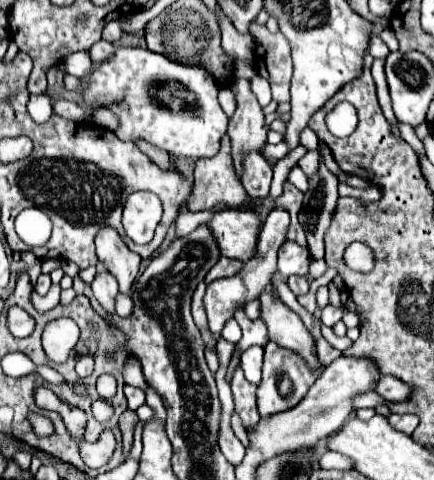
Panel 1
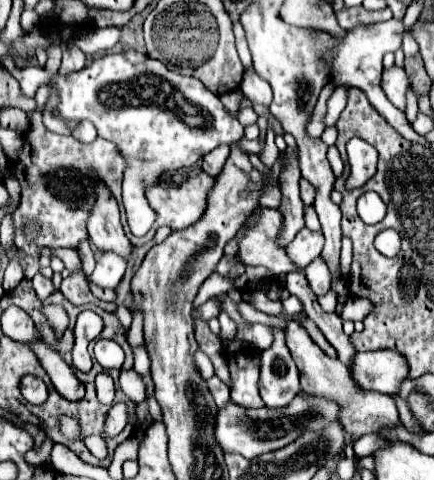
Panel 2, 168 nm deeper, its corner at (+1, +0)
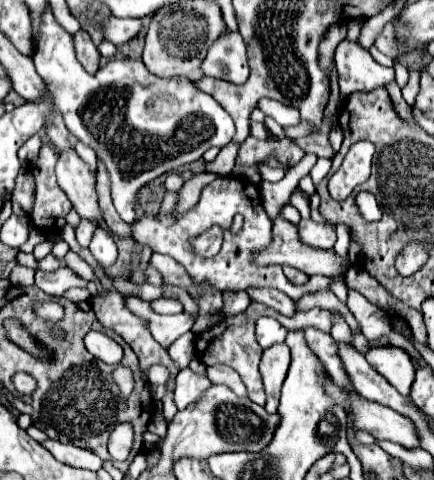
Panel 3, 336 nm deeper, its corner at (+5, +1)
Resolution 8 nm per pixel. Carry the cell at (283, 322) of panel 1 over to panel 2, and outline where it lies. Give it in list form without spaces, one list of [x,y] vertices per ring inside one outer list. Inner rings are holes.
[[[296,320],[288,322],[286,344],[288,344],[290,354],[292,354],[298,370],[300,370],[302,392],[318,396],[318,398],[328,398],[330,402],[336,402],[338,412],[340,412],[340,424],[344,426],[344,430],[350,434],[352,440],[358,440],[364,434],[376,434],[382,430],[394,432],[400,426],[398,410],[396,410],[396,404],[392,402],[392,398],[388,394],[376,394],[374,390],[360,388],[352,380],[350,370],[338,358],[328,358],[312,342],[312,338],[308,338],[308,332]]]

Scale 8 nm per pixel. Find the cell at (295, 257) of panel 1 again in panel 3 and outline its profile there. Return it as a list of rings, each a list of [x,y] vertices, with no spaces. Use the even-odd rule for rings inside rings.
[[[312,219],[298,223],[298,233],[304,245],[314,249],[332,249],[336,243],[336,229],[332,225],[318,225]]]

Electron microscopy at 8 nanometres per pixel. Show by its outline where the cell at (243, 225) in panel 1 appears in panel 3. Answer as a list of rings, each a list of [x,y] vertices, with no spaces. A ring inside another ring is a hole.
[[[276,217],[272,221],[272,245],[256,253],[258,265],[290,265],[306,275],[338,275],[342,259],[330,249],[312,249],[298,237],[296,225]]]

